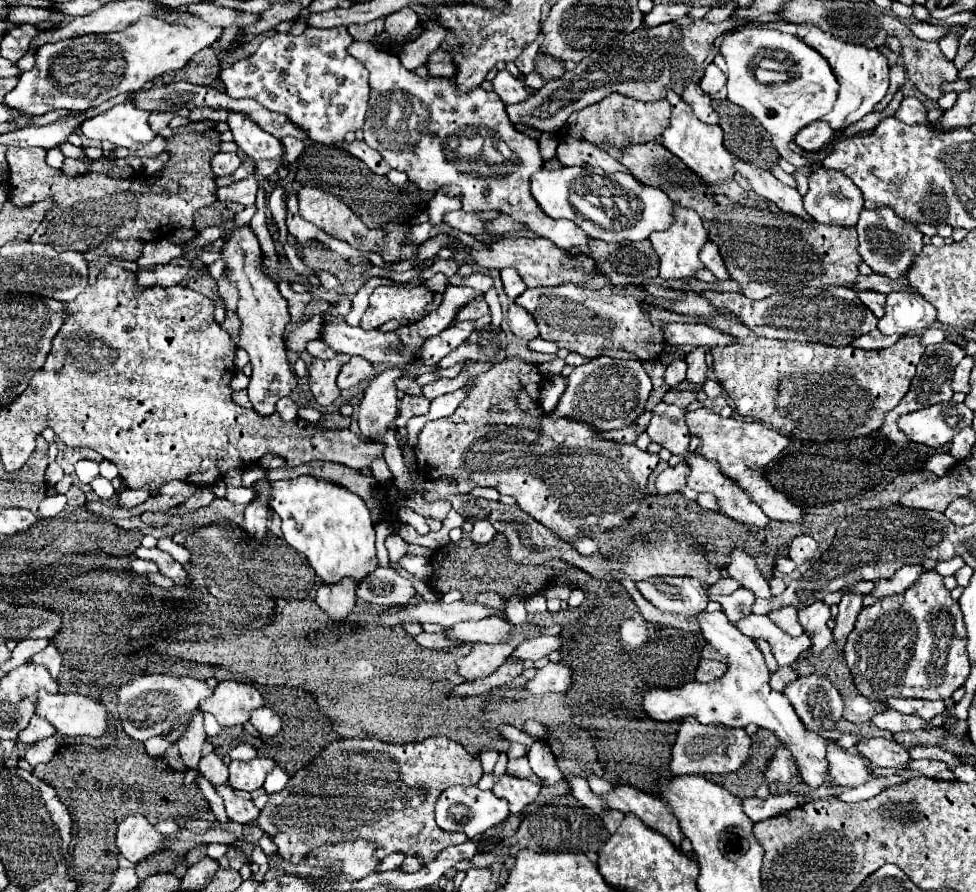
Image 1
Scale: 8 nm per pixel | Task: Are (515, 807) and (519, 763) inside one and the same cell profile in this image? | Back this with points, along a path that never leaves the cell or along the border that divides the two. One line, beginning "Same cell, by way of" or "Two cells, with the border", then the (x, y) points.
Two cells, with the border (505, 773), (509, 774), (510, 776), (515, 776), (517, 779), (529, 780), (530, 782), (535, 783)

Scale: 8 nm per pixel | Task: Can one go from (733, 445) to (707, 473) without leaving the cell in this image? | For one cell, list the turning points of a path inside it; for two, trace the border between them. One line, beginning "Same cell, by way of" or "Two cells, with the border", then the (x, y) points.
Two cells, with the border (696, 457), (713, 460), (717, 463), (720, 472), (733, 483), (736, 483), (737, 487), (740, 487), (741, 491), (744, 492)

